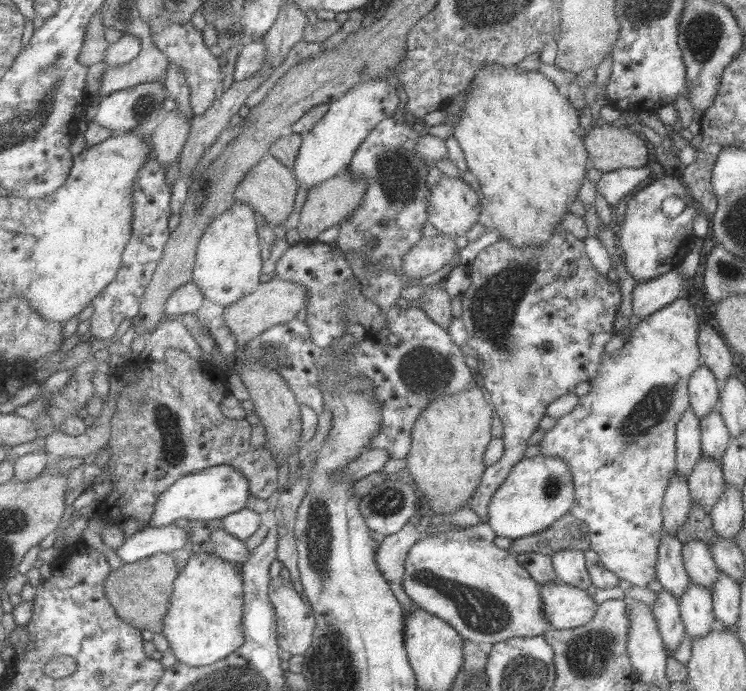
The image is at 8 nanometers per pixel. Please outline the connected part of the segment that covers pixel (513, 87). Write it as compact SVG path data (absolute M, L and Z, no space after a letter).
M489 64L485 66L476 75L474 82L472 82L472 93L462 96L464 105L459 112L458 123L455 125L453 138L458 140L468 168L480 182L480 215L478 215L478 222L483 224L486 228L499 231L500 239L508 239L514 247L524 249L524 245L532 245L532 247L542 247L554 233L556 227L561 226L562 219L566 212L570 212L569 206L578 199L578 192L586 179L588 165L590 164L589 154L586 150L582 136L578 136L579 126L579 111L572 105L568 97L562 96L558 92L558 87L554 85L552 80L544 76L540 71L520 70L517 67L504 68L498 64Z

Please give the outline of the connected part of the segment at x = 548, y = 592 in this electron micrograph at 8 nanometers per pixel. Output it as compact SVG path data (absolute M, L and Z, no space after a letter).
M556 580L541 585L543 612L554 629L584 626L598 611L598 604L586 589Z

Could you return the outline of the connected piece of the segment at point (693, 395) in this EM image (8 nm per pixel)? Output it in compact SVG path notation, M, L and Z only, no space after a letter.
M702 364L690 375L690 407L694 409L698 419L704 418L714 409L714 405L720 400L720 391L718 381L708 366Z

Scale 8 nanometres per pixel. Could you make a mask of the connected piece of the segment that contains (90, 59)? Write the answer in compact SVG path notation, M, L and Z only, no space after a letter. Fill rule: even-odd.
M100 11L92 20L86 45L79 62L87 66L94 66L101 62L107 63L110 42L106 40L106 26L104 23L103 12Z

